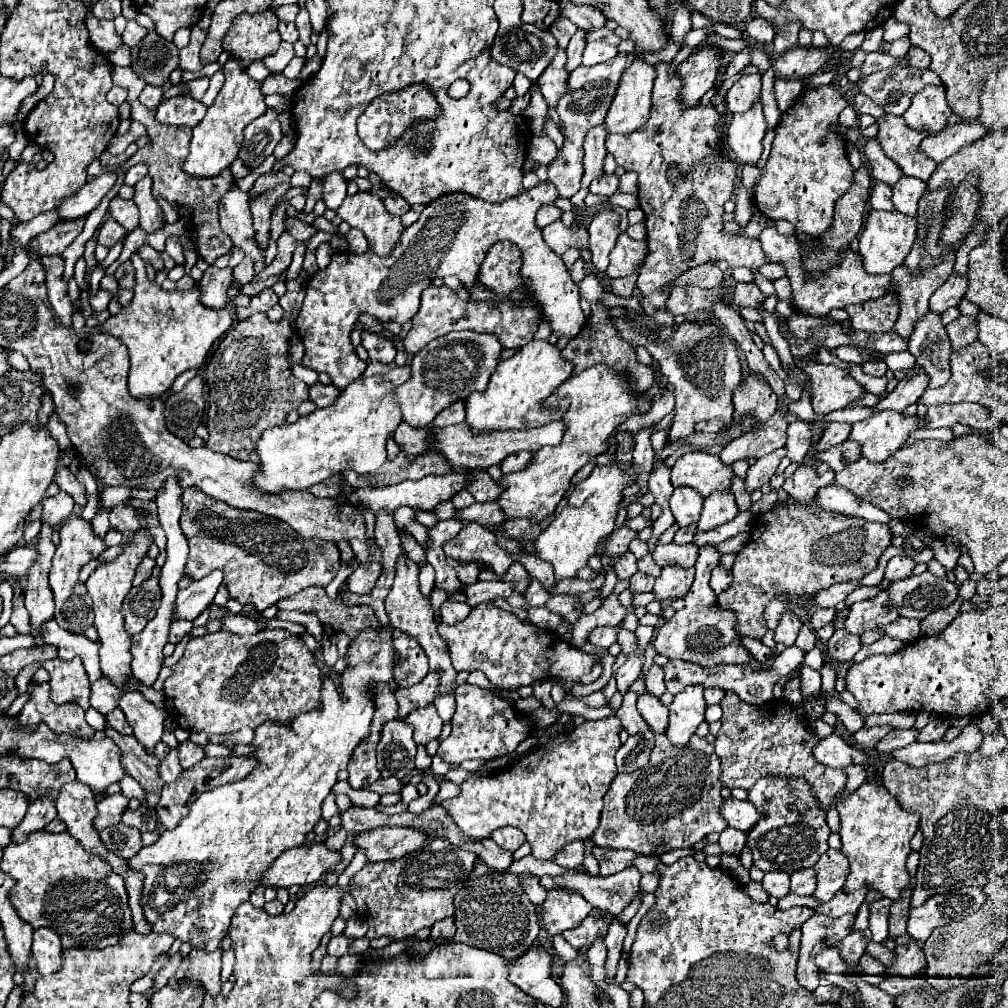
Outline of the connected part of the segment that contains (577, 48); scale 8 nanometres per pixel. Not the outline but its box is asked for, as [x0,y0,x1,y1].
[567,31,585,71]

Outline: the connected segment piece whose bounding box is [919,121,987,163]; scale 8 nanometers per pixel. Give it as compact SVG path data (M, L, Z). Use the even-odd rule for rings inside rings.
M973 121L973 123L967 123L967 125L955 123L955 125L947 127L945 131L937 133L937 135L927 135L921 141L919 151L925 153L927 157L931 157L935 163L941 163L949 155L953 155L957 149L973 143L977 137L981 137L985 133L987 131L979 121Z

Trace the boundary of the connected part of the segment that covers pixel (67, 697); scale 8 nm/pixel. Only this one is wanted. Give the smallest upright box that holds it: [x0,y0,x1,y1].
[43,657,91,709]

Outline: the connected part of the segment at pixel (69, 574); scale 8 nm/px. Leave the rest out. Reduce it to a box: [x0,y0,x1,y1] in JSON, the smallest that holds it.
[49,515,107,633]

